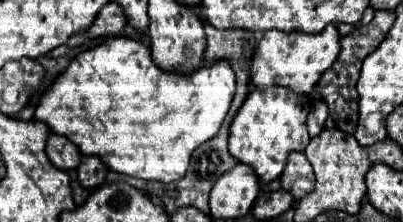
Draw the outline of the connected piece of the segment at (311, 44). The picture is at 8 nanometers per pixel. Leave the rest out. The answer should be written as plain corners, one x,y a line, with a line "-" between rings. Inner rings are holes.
326,26
322,34
278,34
278,30
268,30
252,56
252,84
258,88
288,86
298,94
308,94
322,72
334,64
334,58
338,58
338,42
340,34
336,26

